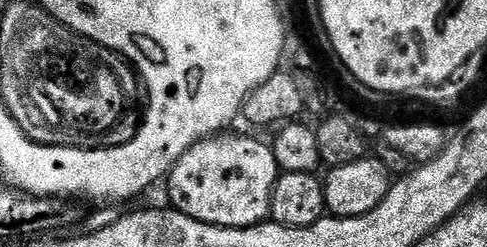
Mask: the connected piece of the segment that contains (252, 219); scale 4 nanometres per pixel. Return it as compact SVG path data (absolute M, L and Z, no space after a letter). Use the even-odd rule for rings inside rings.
M246 136L209 138L195 144L170 169L166 183L171 207L219 228L252 228L269 219L278 169L271 147Z

